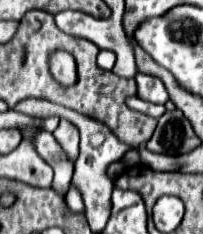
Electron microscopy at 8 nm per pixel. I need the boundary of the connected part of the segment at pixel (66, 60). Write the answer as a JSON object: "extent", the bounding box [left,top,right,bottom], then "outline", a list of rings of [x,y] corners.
{"extent":[51,52,77,86],"outline":[[[55,52],[51,56],[51,72],[63,86],[71,86],[77,80],[75,78],[75,60],[67,52]]]}

